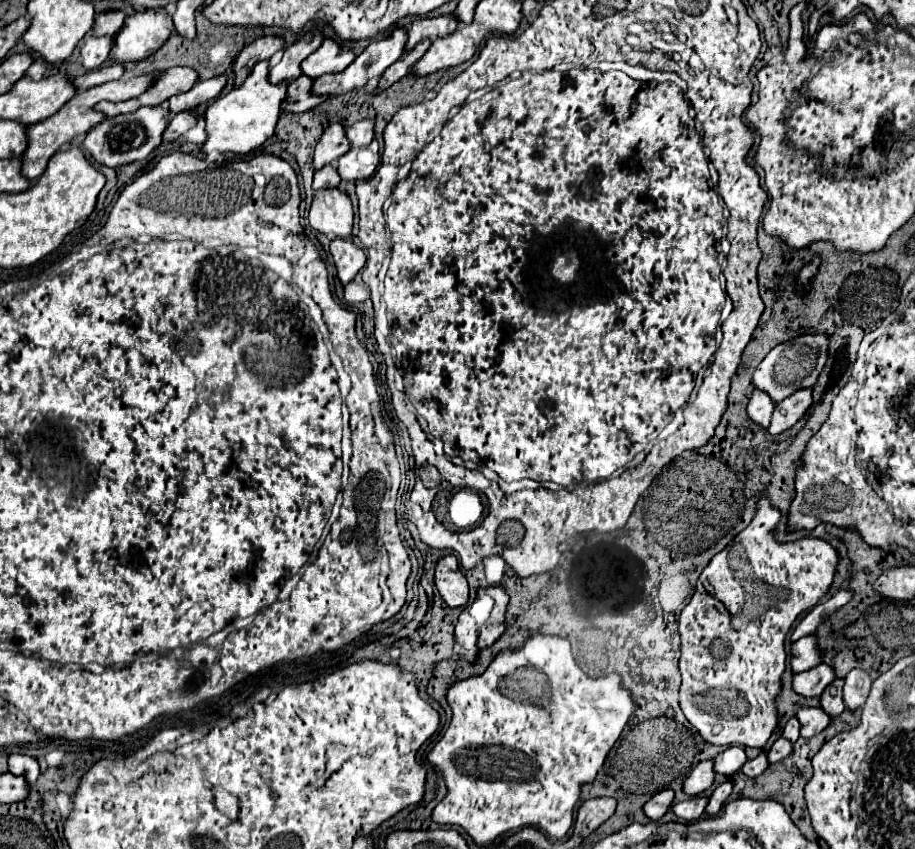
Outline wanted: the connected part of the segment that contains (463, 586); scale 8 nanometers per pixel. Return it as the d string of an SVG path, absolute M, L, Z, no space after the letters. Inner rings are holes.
M442 556L436 564L434 584L448 606L464 606L468 602L468 582L458 566L456 556Z

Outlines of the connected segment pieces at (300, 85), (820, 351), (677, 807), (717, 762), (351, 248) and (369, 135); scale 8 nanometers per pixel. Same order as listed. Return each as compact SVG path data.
M300 76L288 86L288 98L284 100L284 110L282 112L308 112L314 106L322 104L328 96L314 96L312 94L312 84L314 80L308 76Z
M806 334L806 336L798 336L790 342L778 344L776 348L772 348L766 354L766 358L754 370L754 374L752 374L754 388L760 392L766 392L770 396L770 400L774 404L778 404L784 398L788 398L790 394L794 394L796 390L814 386L818 380L818 374L822 372L822 368L826 364L826 358L828 358L828 338L826 336Z
M694 796L694 798L688 798L684 802L678 802L672 806L672 812L682 818L684 822L696 822L704 816L704 808L706 808L706 802L708 798L702 798L702 796Z
M732 746L732 748L726 748L724 752L720 752L716 758L712 758L712 762L714 762L714 772L716 774L730 776L730 774L738 772L740 766L746 762L746 754L744 754L742 748Z
M352 238L332 240L330 254L334 258L338 278L342 284L348 284L360 272L360 268L366 264L366 254L352 242Z
M360 120L356 124L352 124L348 130L348 140L352 142L352 146L368 146L374 138L374 120Z

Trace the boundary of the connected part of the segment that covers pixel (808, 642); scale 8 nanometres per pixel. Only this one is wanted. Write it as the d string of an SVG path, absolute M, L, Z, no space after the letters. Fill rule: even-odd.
M804 636L798 642L792 644L790 648L790 668L794 674L798 672L806 672L810 668L814 668L816 664L820 664L820 658L816 658L818 654L818 646L816 646L816 638L814 636Z

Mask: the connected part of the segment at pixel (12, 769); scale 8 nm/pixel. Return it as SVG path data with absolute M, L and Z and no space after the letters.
M10 754L8 772L14 774L14 776L22 776L28 784L36 782L36 778L40 776L38 762L34 758L30 758L30 756L24 756L24 754Z

